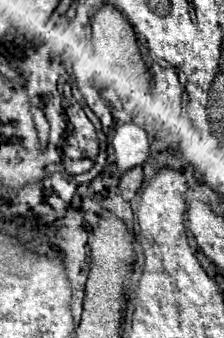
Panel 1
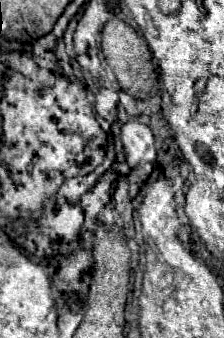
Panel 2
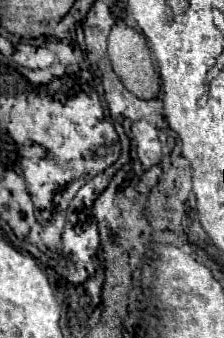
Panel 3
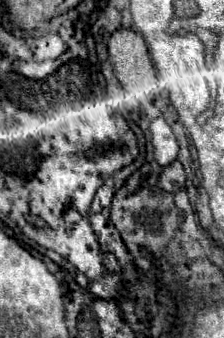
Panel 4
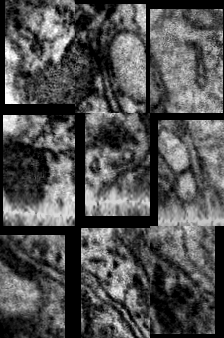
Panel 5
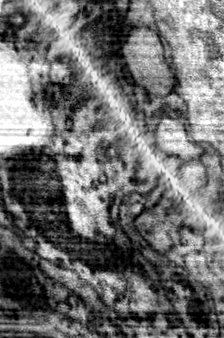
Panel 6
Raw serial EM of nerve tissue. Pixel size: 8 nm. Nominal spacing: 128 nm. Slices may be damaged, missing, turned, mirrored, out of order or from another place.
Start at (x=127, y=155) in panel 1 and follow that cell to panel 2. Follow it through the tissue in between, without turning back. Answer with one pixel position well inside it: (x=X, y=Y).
(x=138, y=142)

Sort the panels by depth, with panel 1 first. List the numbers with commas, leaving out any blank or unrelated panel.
1, 2, 3, 4, 5, 6

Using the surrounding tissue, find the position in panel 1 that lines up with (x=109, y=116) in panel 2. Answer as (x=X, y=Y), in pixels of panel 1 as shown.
(x=113, y=118)

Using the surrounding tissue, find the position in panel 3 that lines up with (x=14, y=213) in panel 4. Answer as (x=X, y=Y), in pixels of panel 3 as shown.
(x=10, y=215)

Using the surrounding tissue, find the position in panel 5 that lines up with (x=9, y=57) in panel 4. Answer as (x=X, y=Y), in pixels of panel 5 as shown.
(x=12, y=45)

